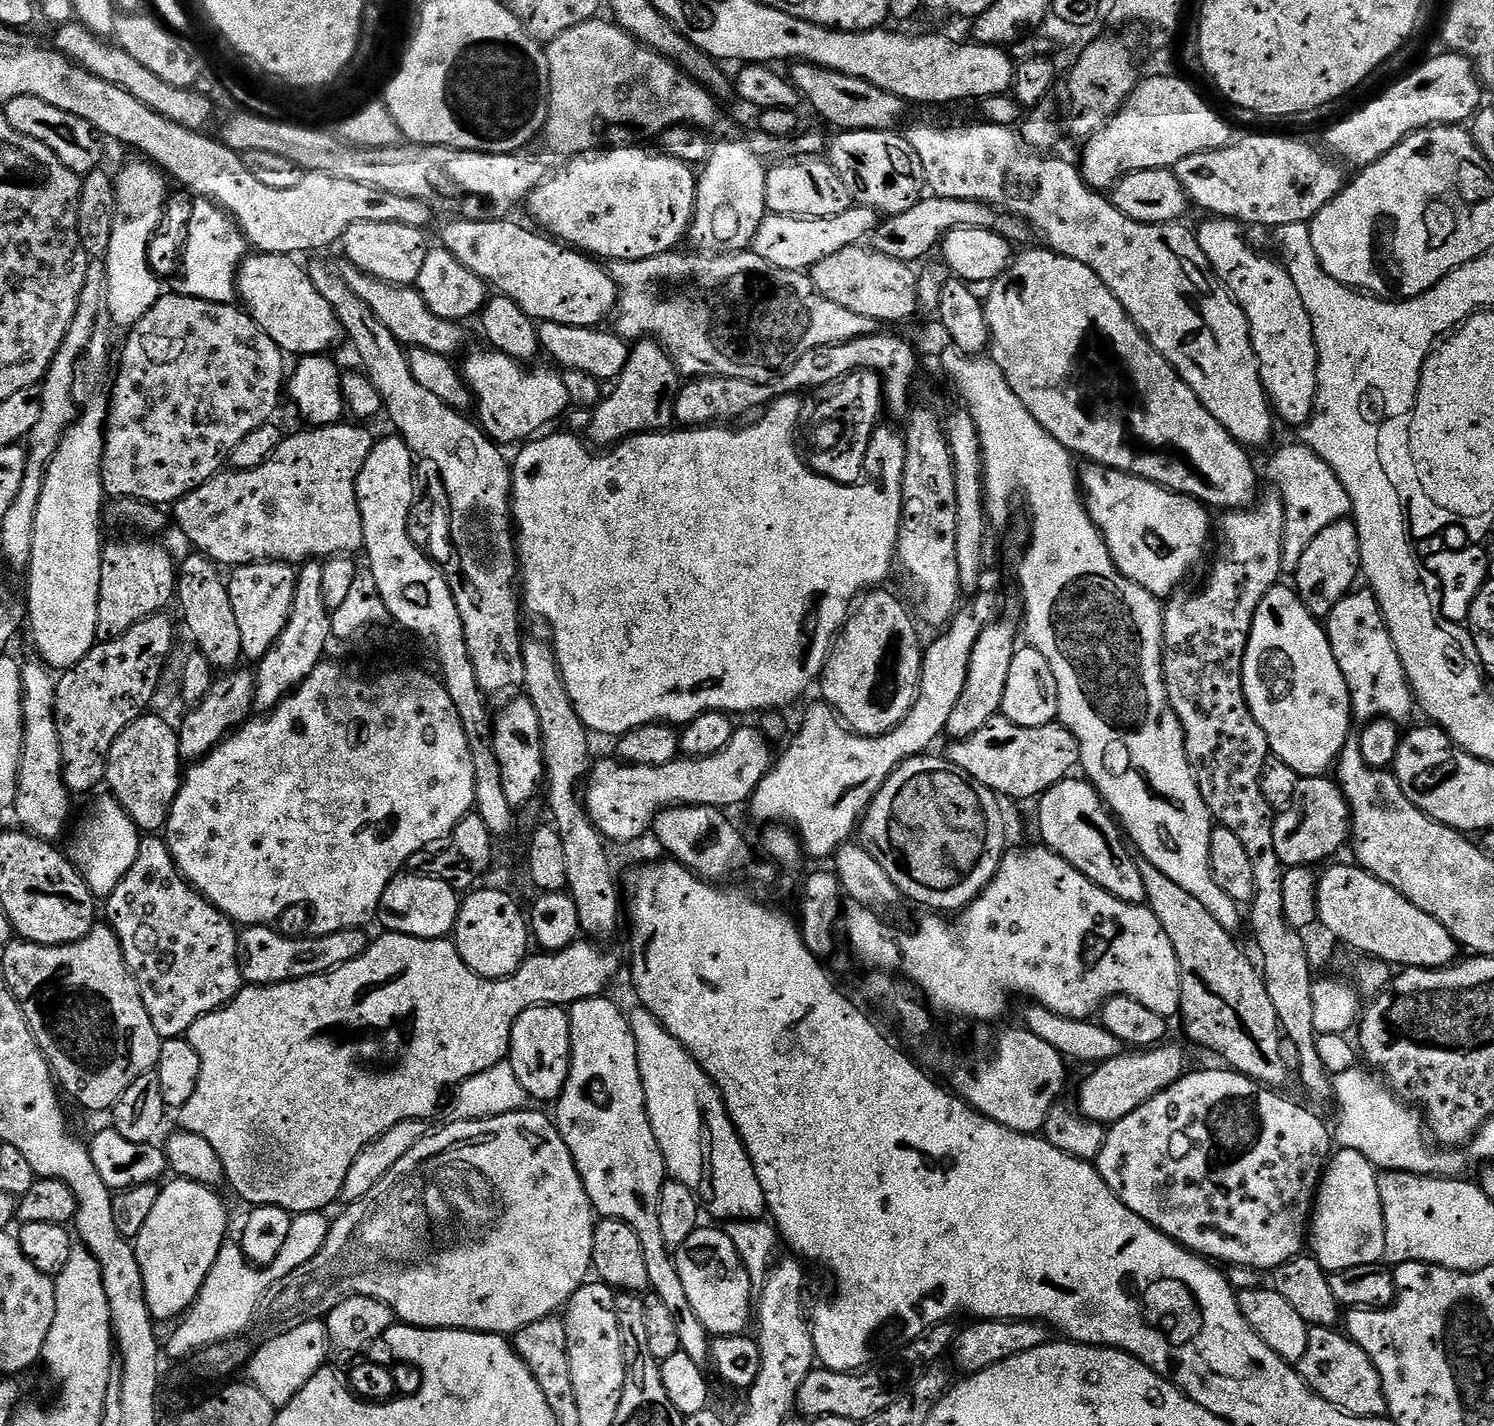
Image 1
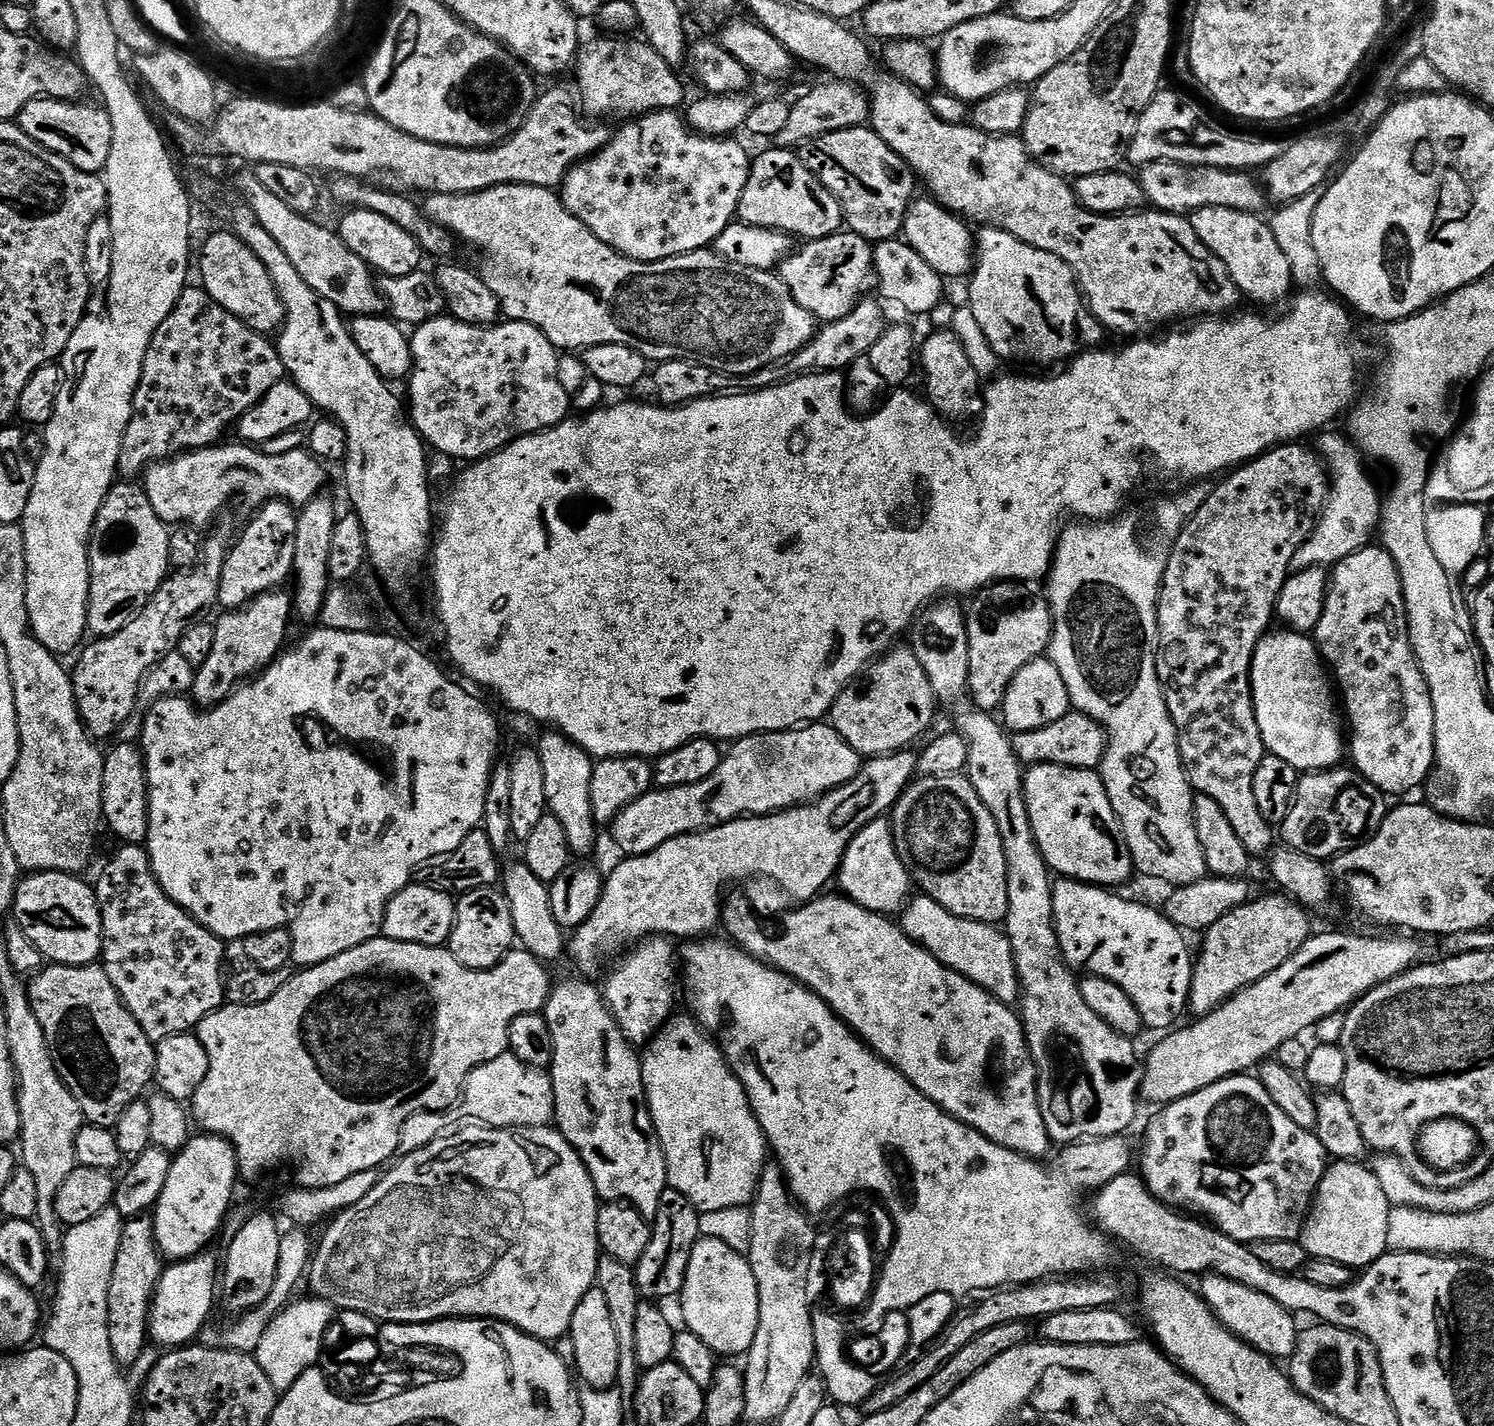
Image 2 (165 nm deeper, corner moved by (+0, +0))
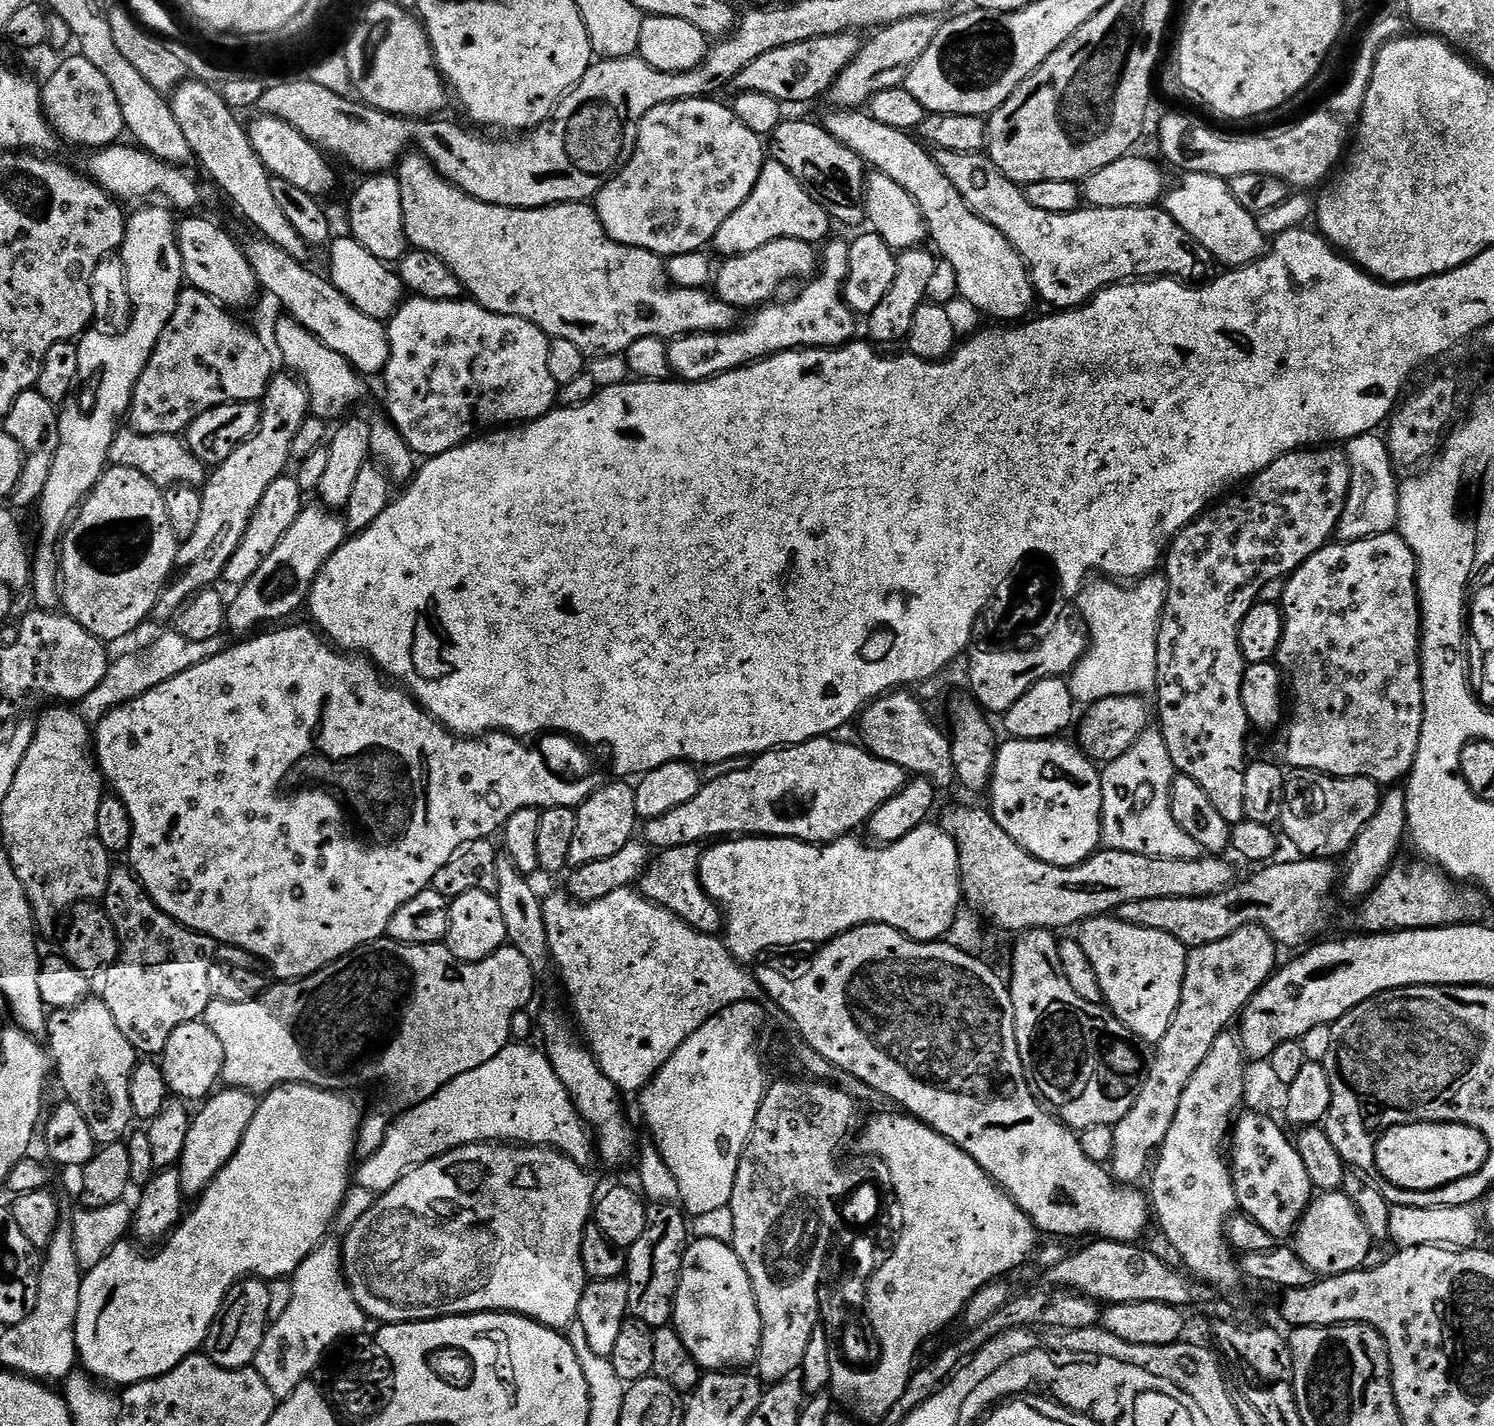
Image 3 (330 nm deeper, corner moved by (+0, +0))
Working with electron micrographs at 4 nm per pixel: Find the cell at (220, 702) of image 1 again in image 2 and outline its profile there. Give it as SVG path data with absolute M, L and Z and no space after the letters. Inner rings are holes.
M284 590L264 592L243 608L224 610L214 620L216 633L214 646L210 646L210 658L201 668L195 669L191 699L201 709L215 708L232 695L249 678L264 671L277 656L285 651L284 639L288 636L288 623L294 620L294 600Z

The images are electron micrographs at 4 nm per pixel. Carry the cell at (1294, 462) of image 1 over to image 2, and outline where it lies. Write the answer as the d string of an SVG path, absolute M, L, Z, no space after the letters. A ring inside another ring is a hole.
M1324 430L1315 437L1314 451L1321 461L1326 462L1328 476L1328 497L1312 532L1298 546L1294 558L1290 558L1289 573L1295 574L1310 568L1335 566L1342 558L1354 554L1358 550L1369 547L1368 540L1377 535L1380 522L1380 506L1382 492L1376 489L1374 481L1368 477L1364 469L1365 457L1347 435L1333 430Z

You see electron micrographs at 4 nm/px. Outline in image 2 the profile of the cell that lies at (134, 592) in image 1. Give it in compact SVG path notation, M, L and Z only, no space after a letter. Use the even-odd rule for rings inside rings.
M117 482L112 485L107 498L96 515L88 539L90 562L90 594L88 595L88 632L93 637L112 636L126 626L152 600L153 594L170 575L169 525L163 524L150 506L143 487L136 482Z

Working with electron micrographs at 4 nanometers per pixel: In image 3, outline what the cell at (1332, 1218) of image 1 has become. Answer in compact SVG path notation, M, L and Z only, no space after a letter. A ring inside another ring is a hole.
M1343 1190L1319 1193L1301 1217L1294 1232L1295 1238L1294 1247L1302 1262L1321 1277L1355 1272L1357 1268L1365 1267L1368 1254L1374 1247L1366 1222L1362 1222L1354 1202L1350 1202Z

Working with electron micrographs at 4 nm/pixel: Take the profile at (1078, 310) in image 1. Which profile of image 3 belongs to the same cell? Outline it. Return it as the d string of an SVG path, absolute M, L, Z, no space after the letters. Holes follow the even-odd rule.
M832 108L822 117L822 123L834 139L854 150L869 169L886 174L886 178L898 182L898 186L914 198L928 228L928 236L936 243L935 251L954 266L958 274L959 295L978 306L981 317L993 316L996 322L1020 322L1029 315L1027 312L1032 303L1037 303L1038 297L1018 250L1014 250L990 222L974 214L962 194L958 194L954 182L942 174L935 155L915 135L874 122L867 111L855 108Z

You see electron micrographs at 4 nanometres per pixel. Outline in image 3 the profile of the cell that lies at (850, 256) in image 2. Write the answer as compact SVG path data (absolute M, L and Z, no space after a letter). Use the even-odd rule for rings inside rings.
M778 238L774 242L766 242L766 246L758 246L758 250L750 250L750 254L729 256L723 263L714 272L716 299L737 310L756 310L775 301L776 291L783 284L788 284L791 280L807 281L817 271L818 252L813 245L798 238Z

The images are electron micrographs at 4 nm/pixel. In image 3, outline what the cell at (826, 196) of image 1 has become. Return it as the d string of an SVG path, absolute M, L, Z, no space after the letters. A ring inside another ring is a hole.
M772 158L765 163L750 198L746 198L746 202L742 202L742 206L738 206L722 226L718 226L718 234L711 247L717 248L721 257L727 258L750 254L750 250L758 250L758 246L766 246L766 242L774 242L778 238L798 238L816 246L829 239L831 228L834 228L834 221L828 212L814 202L802 182L798 182L786 166Z

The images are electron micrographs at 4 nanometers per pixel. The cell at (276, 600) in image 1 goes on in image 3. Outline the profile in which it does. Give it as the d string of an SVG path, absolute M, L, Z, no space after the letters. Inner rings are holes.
M295 475L279 476L270 485L270 490L266 490L266 494L262 494L262 502L258 502L258 506L246 526L246 534L242 534L242 542L238 542L238 550L234 550L234 554L230 554L230 562L226 562L224 567L223 583L239 586L250 582L250 578L254 578L254 574L258 574L262 562L266 562L266 558L270 558L274 546L278 546L278 542L282 542L282 534L286 534L286 530L290 530L290 526L294 526L294 518L298 518L298 514L305 506L306 496L300 491L300 483L297 482Z

